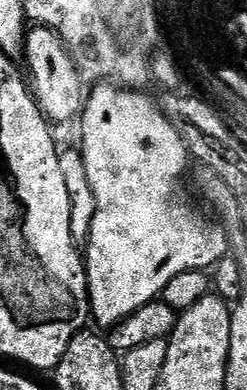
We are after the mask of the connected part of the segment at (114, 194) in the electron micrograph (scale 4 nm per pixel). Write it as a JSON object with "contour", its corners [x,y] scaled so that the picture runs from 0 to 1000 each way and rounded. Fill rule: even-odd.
{"contour":[[[405,213],[389,228],[352,241],[336,264],[332,308],[324,321],[324,351],[340,359],[340,444],[356,451],[356,474],[372,482],[372,505],[389,513],[389,538],[372,546],[372,579],[356,587],[356,649],[348,638],[348,687],[356,692],[356,777],[364,785],[364,813],[377,826],[409,833],[421,849],[449,846],[453,836],[510,818],[559,787],[636,769],[660,754],[672,726],[704,715],[704,705],[737,705],[737,695],[785,695],[789,690],[854,692],[907,659],[927,656],[931,631],[923,623],[923,595],[903,577],[879,572],[854,554],[822,556],[802,538],[777,528],[769,508],[745,497],[745,441],[761,433],[769,395],[761,374],[729,333],[664,287],[632,259],[615,262],[595,249],[595,236],[543,228],[506,228],[449,213]]]}

